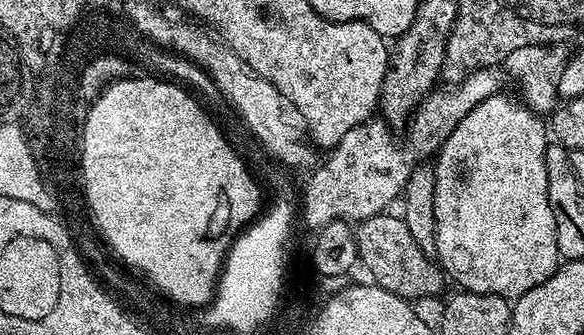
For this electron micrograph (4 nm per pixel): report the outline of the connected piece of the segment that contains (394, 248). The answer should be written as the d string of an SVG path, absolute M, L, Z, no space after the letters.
M381 214L369 220L359 221L355 225L356 254L359 263L369 272L371 283L378 288L390 290L390 294L398 294L403 300L417 302L423 296L436 296L444 288L446 273L433 257L427 256L414 242L410 230L406 230L406 222L399 215Z

